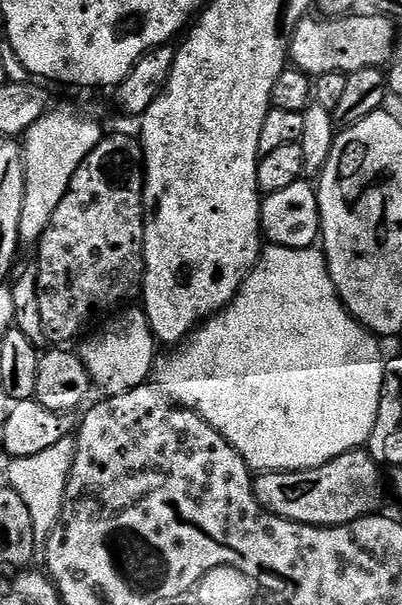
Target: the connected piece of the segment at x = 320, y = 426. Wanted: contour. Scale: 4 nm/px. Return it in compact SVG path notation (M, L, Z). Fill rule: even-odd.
M266 244L262 248L260 257L253 264L253 270L241 284L241 289L233 296L233 302L225 306L222 312L216 313L208 321L197 326L183 344L170 357L165 357L156 362L155 385L161 394L168 397L174 405L183 409L191 409L202 417L243 459L250 470L257 473L297 473L300 469L314 469L326 465L331 459L349 453L353 449L362 448L368 442L379 415L379 403L383 391L385 378L385 361L381 357L378 338L363 328L356 319L345 310L345 304L337 293L335 283L329 274L329 264L324 252L320 248L296 249L295 247L277 246Z

